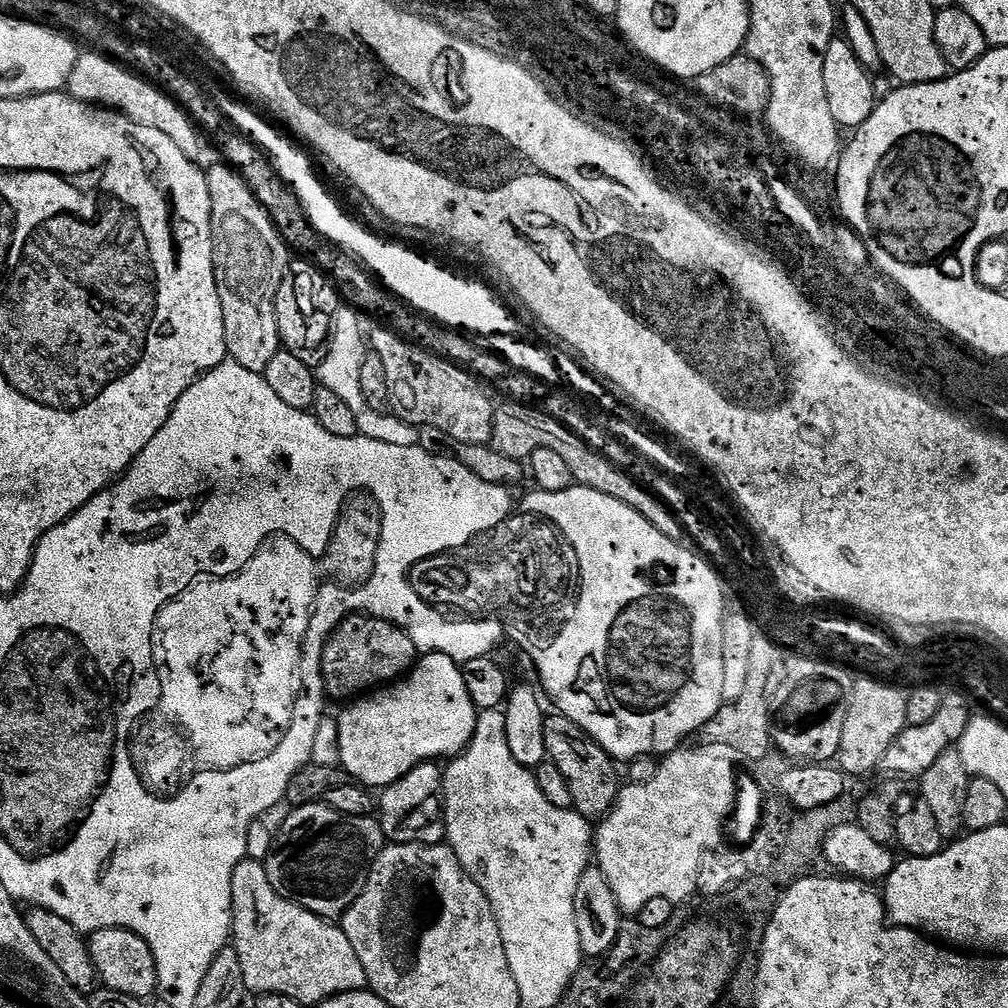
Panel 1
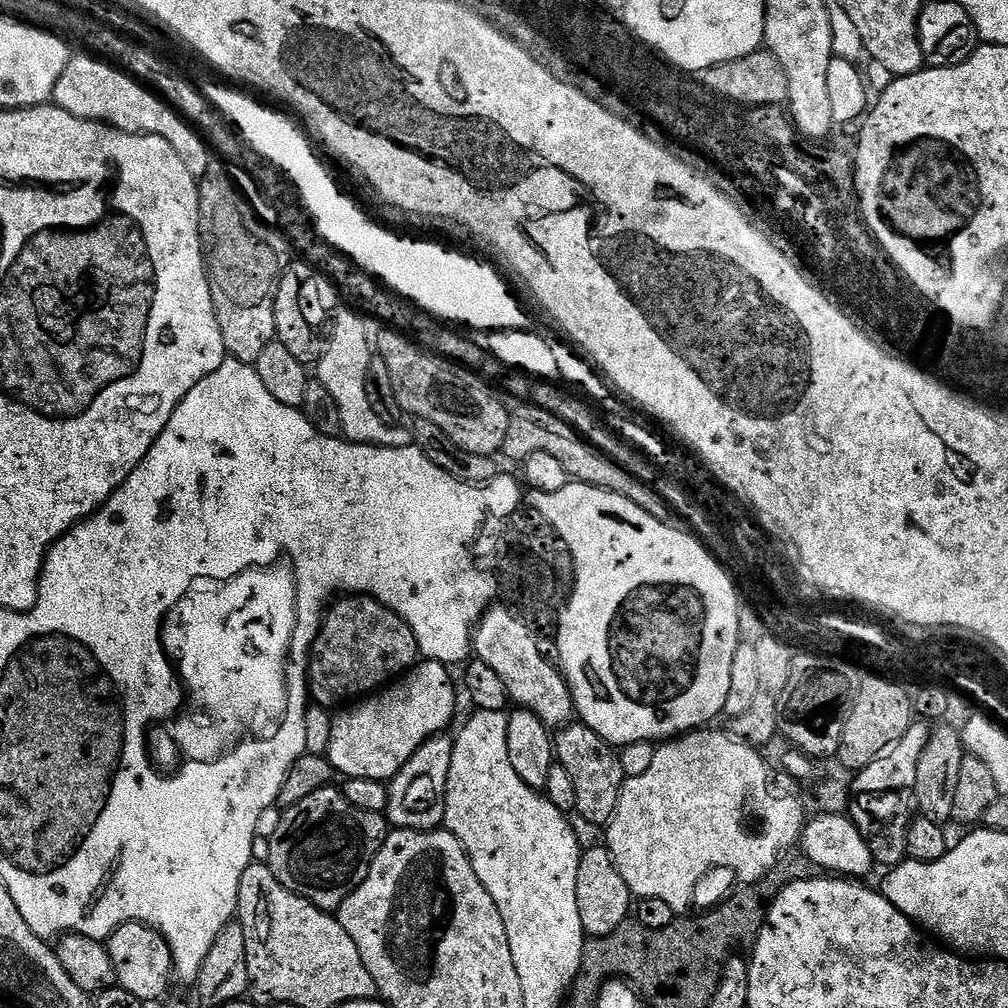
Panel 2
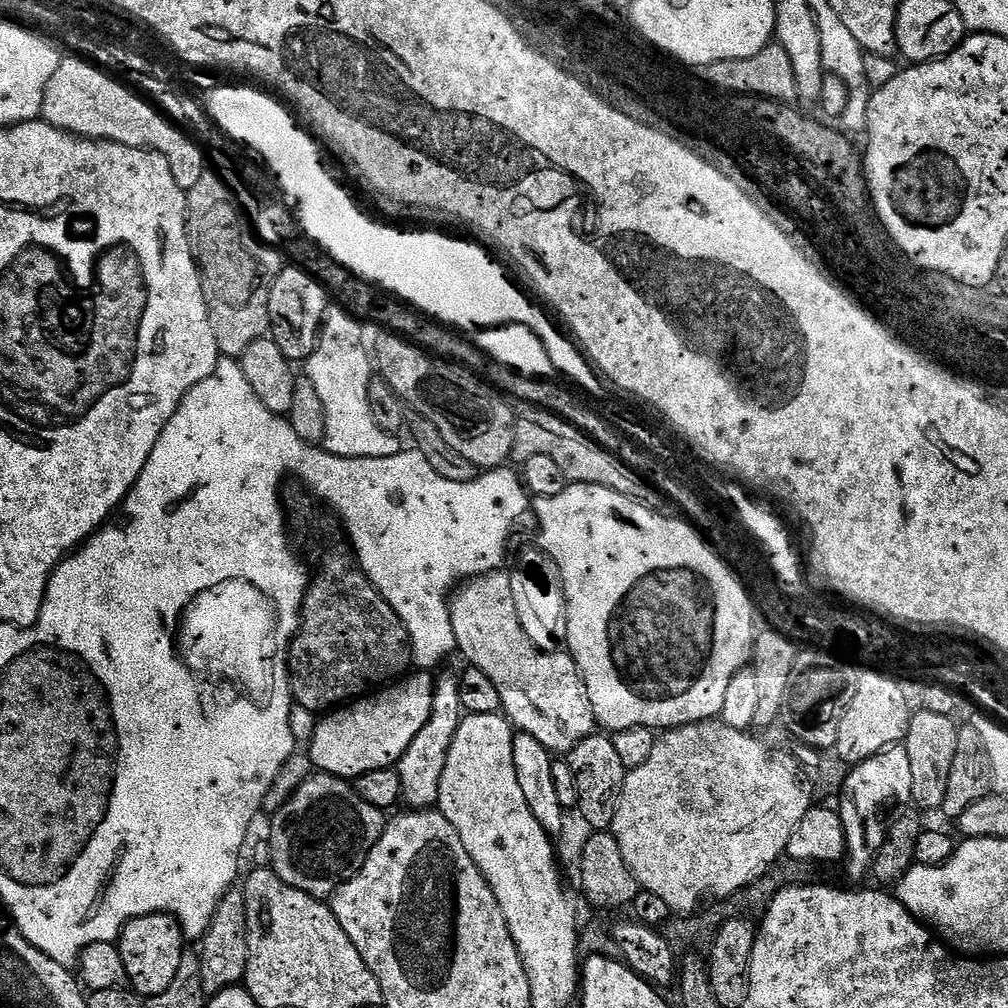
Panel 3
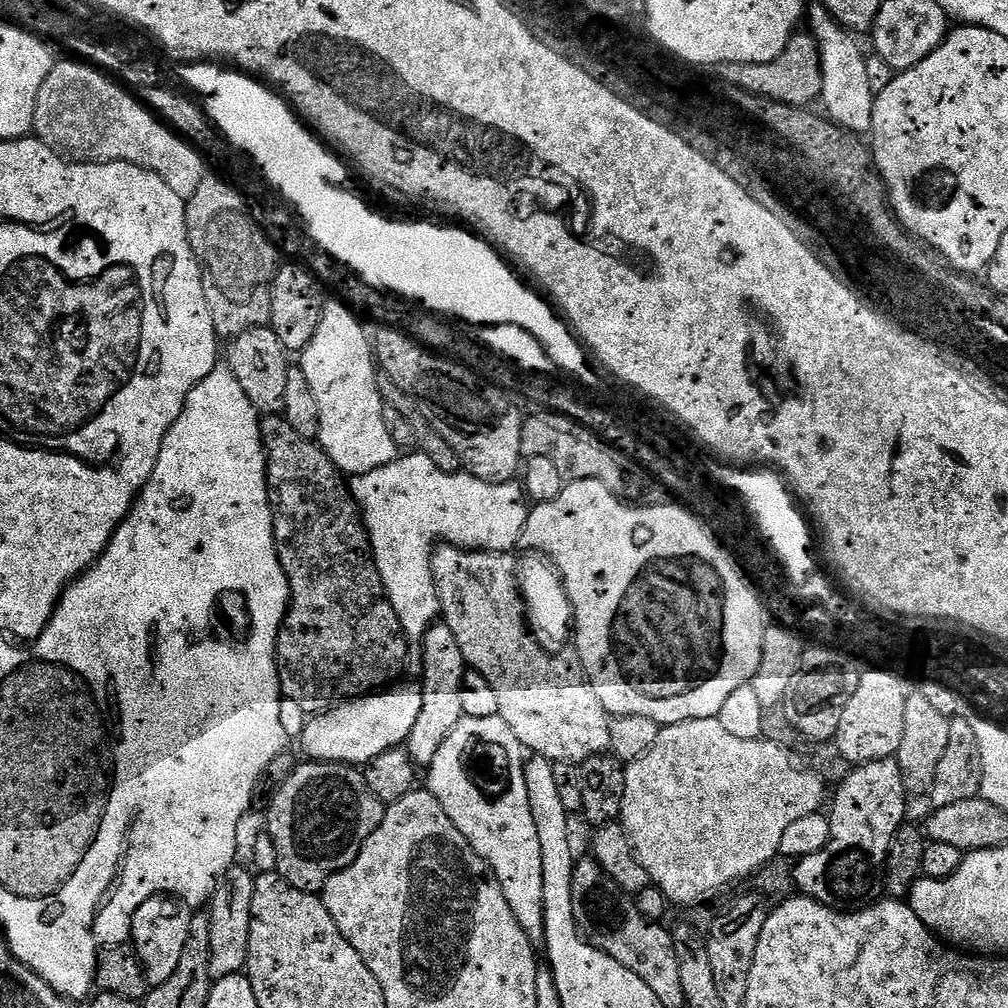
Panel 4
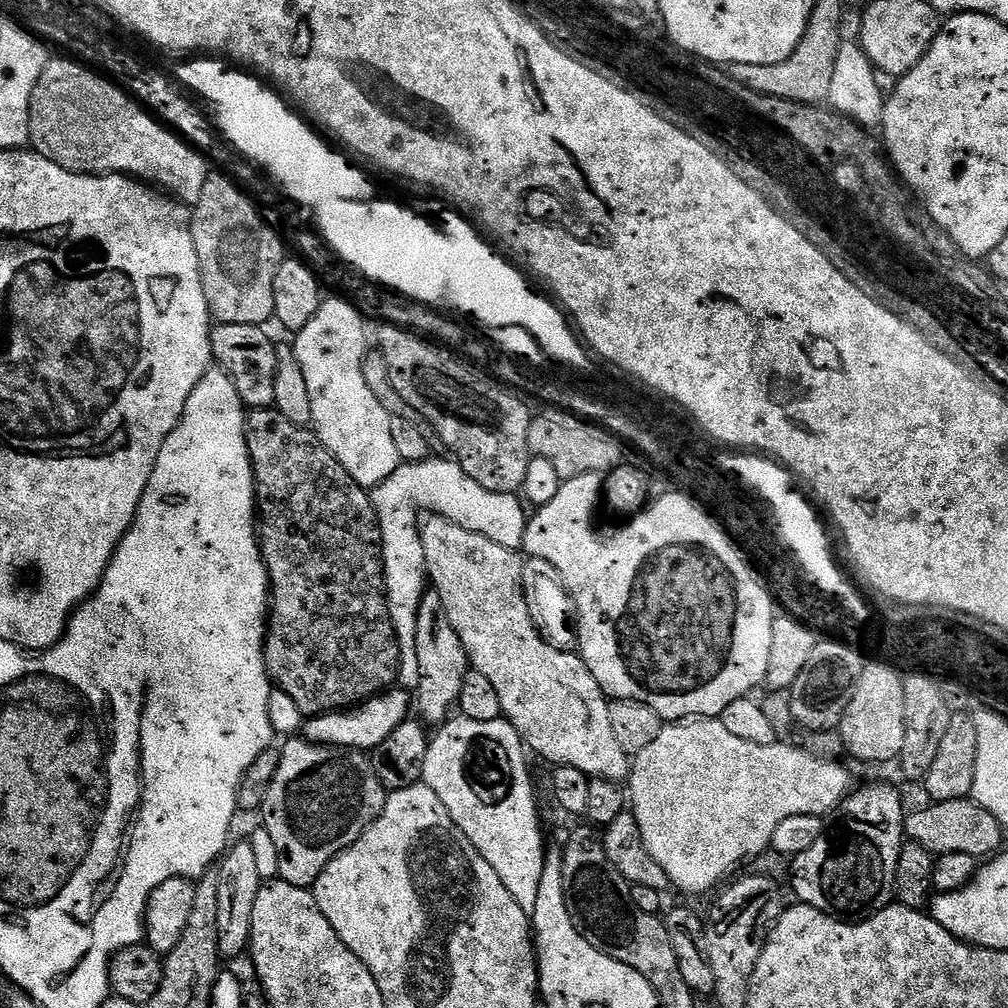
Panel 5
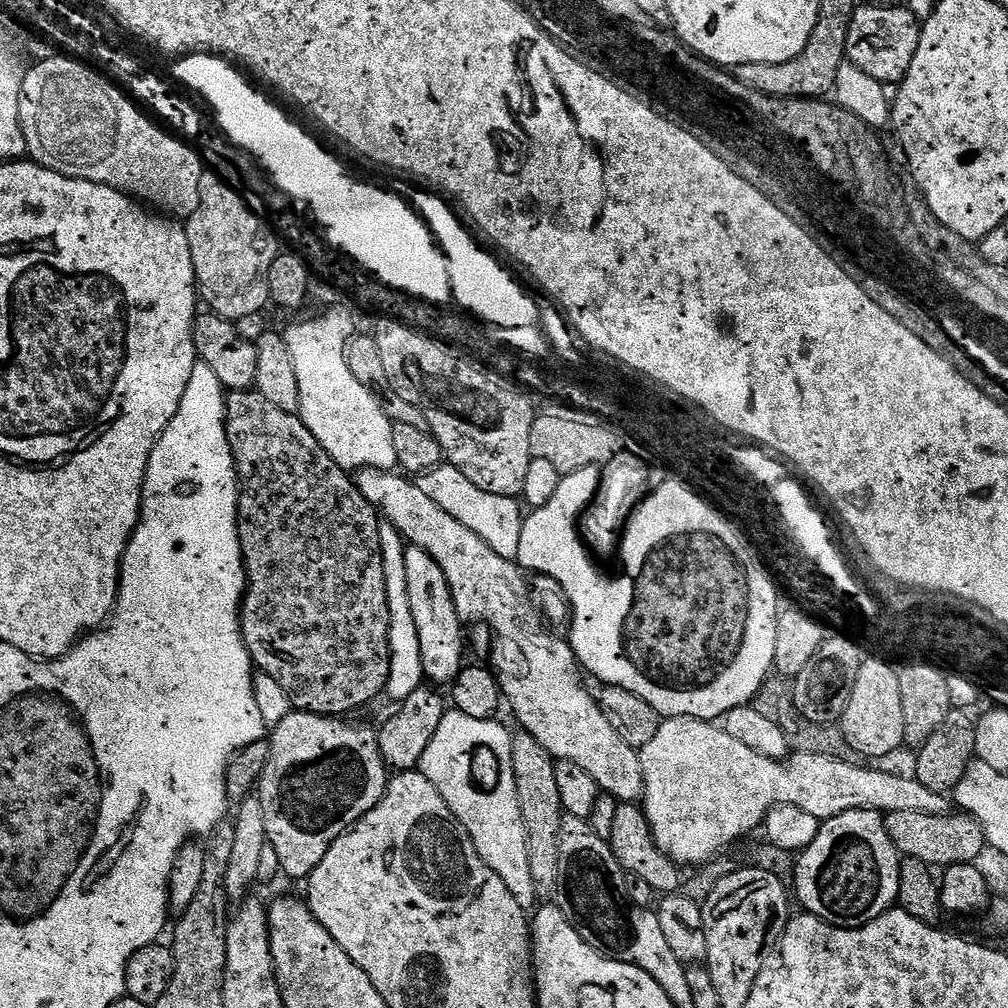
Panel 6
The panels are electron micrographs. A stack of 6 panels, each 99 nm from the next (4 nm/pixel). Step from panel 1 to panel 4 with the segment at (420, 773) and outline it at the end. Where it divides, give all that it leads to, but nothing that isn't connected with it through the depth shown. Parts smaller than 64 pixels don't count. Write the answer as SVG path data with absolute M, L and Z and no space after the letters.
M443 622L433 624L425 634L424 645L424 675L422 687L422 711L418 714L418 722L414 722L414 730L410 730L406 747L410 758L424 770L434 762L434 756L438 750L442 750L442 742L450 738L454 726L465 717L462 710L462 678L466 671L466 665L462 658L462 650L458 647L458 638Z

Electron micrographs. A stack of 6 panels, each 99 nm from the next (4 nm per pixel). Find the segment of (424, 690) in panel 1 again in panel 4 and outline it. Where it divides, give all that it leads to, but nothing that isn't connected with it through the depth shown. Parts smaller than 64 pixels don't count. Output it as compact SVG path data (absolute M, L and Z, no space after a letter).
M404 683L389 686L371 696L361 696L359 700L347 700L328 712L313 715L298 738L299 751L304 751L308 755L305 757L312 762L363 766L378 758L378 754L401 747L407 741L410 730L414 730L414 722L418 722L424 694L419 683Z

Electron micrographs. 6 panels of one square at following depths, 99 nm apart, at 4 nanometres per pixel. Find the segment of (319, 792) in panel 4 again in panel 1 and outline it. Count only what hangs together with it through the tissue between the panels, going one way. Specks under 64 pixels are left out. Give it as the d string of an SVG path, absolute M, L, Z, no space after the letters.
M315 802L293 807L285 824L275 833L272 849L262 863L270 878L270 886L274 886L278 894L300 904L316 916L340 918L356 901L358 894L362 894L370 878L370 870L385 847L384 831L375 815L347 816L338 814L338 810L334 810L327 802Z

